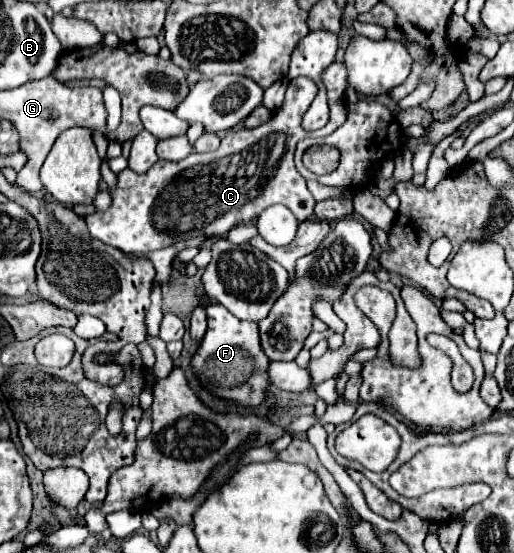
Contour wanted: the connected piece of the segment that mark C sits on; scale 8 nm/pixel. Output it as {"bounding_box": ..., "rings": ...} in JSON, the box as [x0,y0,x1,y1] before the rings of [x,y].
{"bounding_box":[86,63,346,253],"rings":[[[334,63],[326,73],[330,121],[318,131],[308,133],[300,125],[304,111],[310,107],[310,103],[316,97],[316,85],[308,77],[298,77],[298,79],[292,79],[288,83],[286,99],[272,113],[270,121],[266,121],[266,123],[262,123],[254,129],[246,129],[246,127],[230,129],[230,133],[226,133],[222,137],[222,143],[216,151],[212,151],[212,153],[190,153],[186,159],[182,159],[178,163],[158,159],[158,163],[152,165],[142,175],[134,173],[132,169],[124,169],[118,175],[116,189],[110,189],[112,207],[108,211],[96,211],[94,215],[86,217],[90,235],[100,239],[106,245],[112,245],[120,251],[126,251],[126,253],[148,253],[148,251],[156,251],[156,249],[174,245],[176,241],[184,241],[184,239],[192,239],[192,237],[200,237],[200,235],[208,237],[208,239],[226,237],[228,231],[234,225],[250,223],[250,221],[258,219],[258,215],[266,207],[276,205],[276,203],[286,205],[296,215],[298,223],[310,219],[312,213],[314,213],[316,201],[306,187],[306,179],[302,179],[300,173],[294,167],[294,151],[296,151],[296,145],[298,145],[300,139],[330,135],[334,129],[338,129],[346,121],[346,87],[346,67],[342,63]]]}

